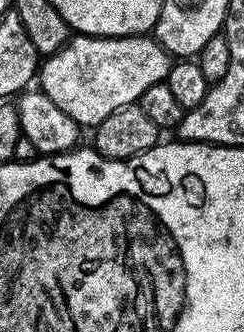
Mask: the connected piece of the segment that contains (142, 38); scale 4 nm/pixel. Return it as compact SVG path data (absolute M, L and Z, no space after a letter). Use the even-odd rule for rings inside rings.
M77 33L59 53L40 64L39 89L82 128L94 129L116 110L136 104L151 85L164 83L173 64L169 52L148 34L94 37Z

